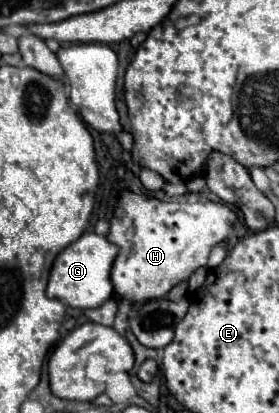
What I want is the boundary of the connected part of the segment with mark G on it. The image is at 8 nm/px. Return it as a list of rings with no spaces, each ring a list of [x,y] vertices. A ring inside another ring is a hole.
[[[85,232],[79,240],[69,244],[57,258],[51,268],[49,284],[47,284],[47,296],[65,300],[71,308],[85,310],[85,308],[99,308],[113,296],[113,284],[111,284],[111,266],[117,258],[119,248],[111,244],[105,236],[99,236],[95,232]]]

